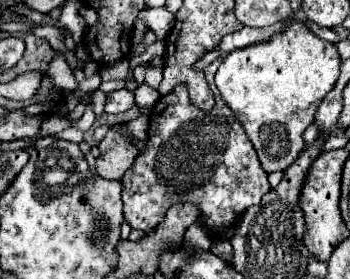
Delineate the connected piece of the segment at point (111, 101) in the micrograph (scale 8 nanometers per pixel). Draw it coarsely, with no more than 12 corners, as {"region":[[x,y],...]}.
{"region":[[128,90],[106,94],[106,114],[120,114],[134,106]]}

